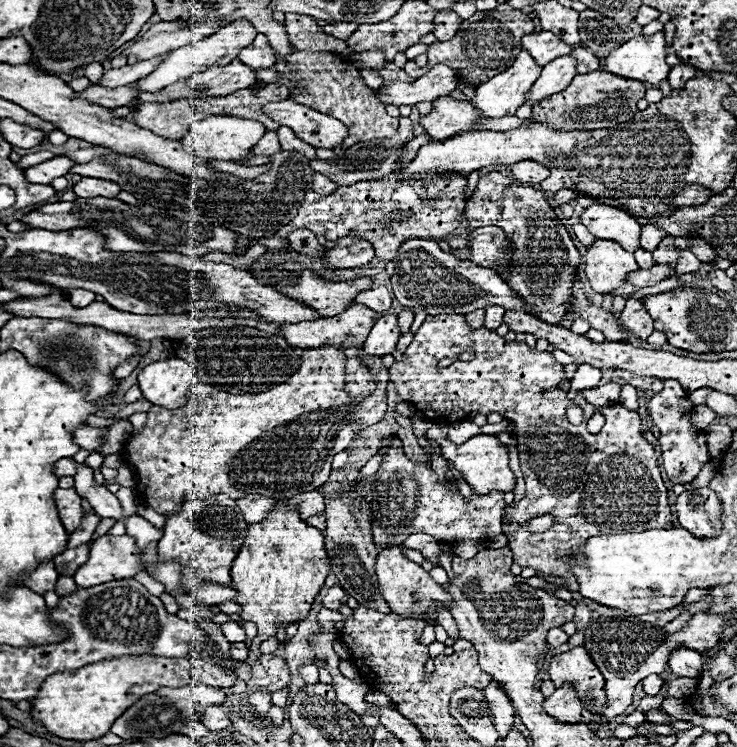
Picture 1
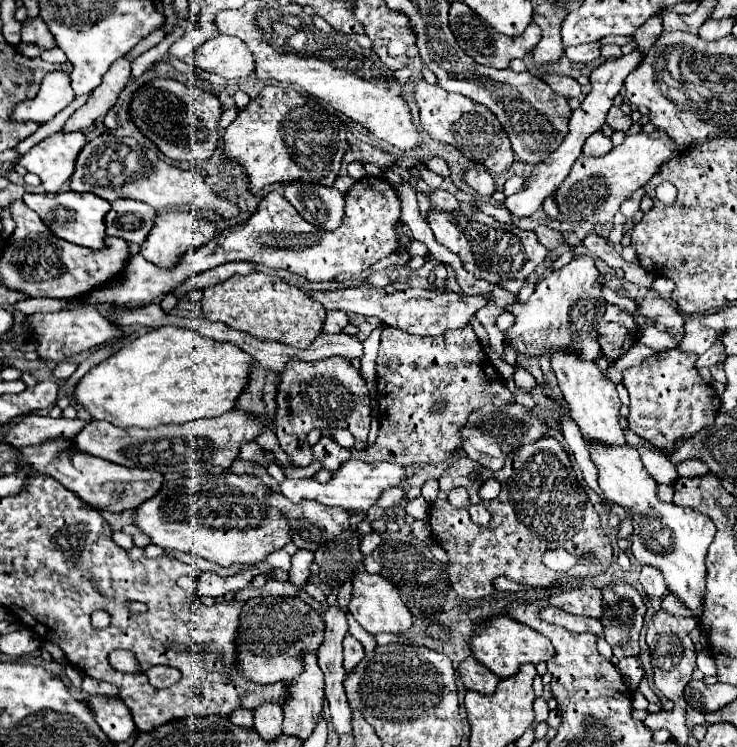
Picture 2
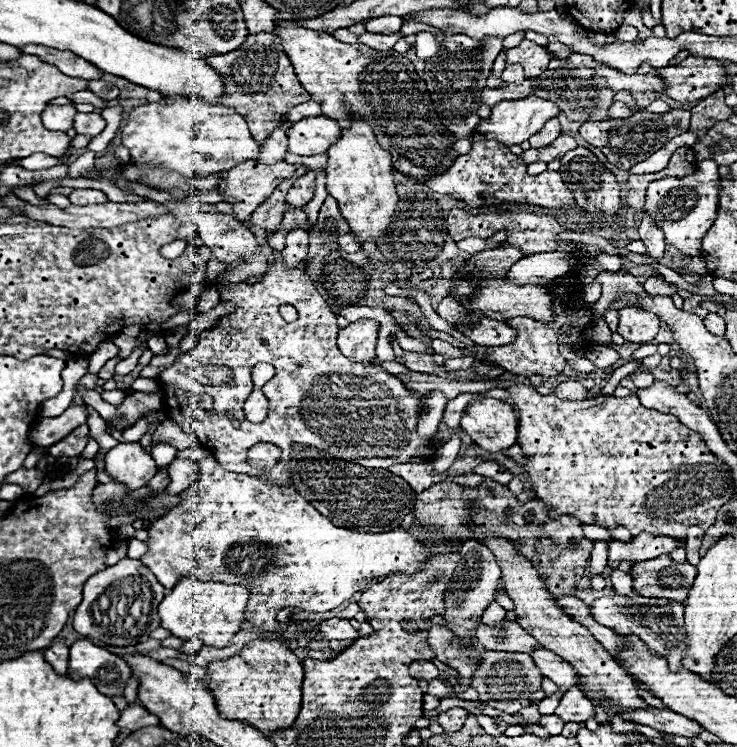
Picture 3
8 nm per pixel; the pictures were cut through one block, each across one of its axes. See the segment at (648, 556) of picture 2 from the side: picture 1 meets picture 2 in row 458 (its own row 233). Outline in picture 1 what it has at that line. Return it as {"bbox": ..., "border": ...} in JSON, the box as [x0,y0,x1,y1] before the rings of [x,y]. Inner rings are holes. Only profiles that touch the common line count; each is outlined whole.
{"bbox":[580,204,640,252],"border":[[[592,204],[580,216],[580,222],[596,236],[610,238],[622,248],[636,252],[640,248],[640,224],[618,208],[604,204]]]}

